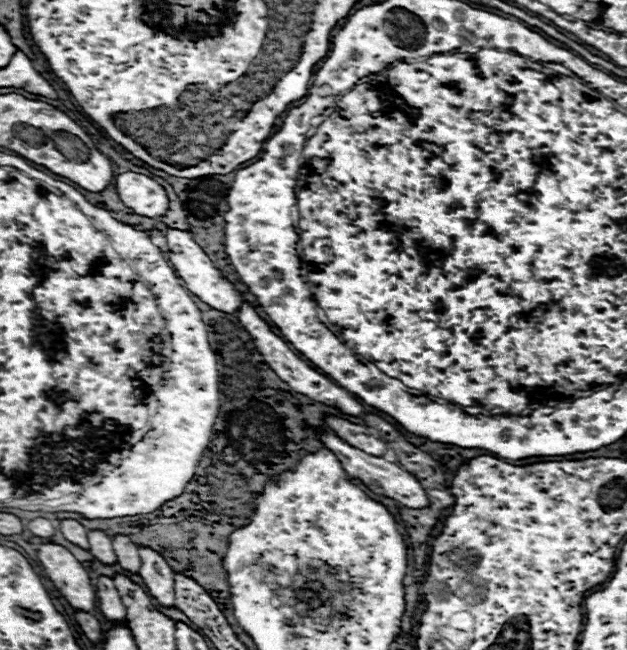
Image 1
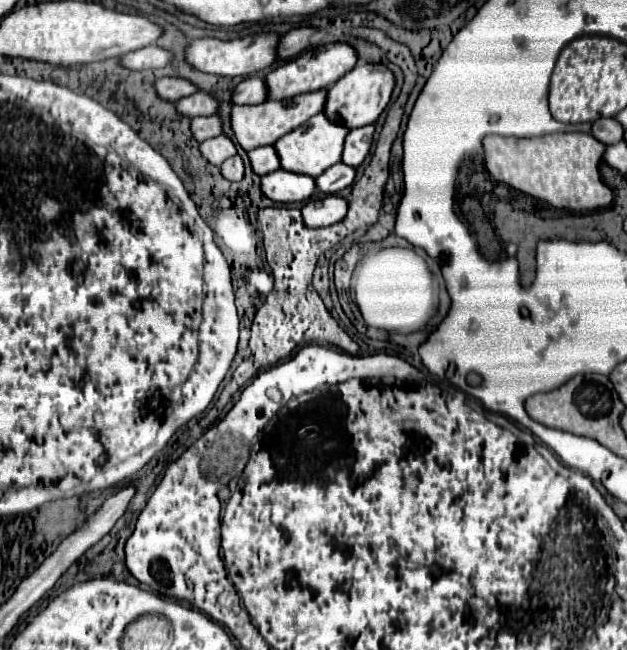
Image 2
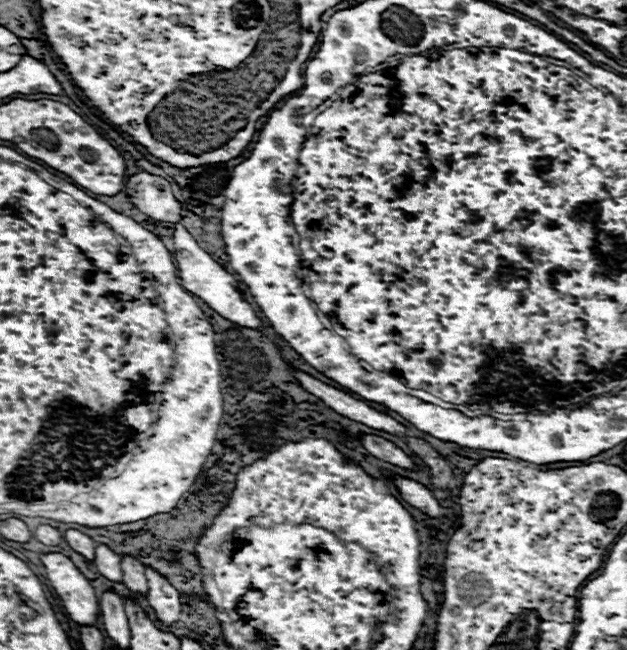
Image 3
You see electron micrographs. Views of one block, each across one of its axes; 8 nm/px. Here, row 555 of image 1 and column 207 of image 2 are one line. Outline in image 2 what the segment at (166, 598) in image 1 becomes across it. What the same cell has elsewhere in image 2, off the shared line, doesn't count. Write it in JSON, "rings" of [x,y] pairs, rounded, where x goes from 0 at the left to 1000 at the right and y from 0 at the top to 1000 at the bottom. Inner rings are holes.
{"rings":[[[351,206],[344,212],[335,212],[335,215],[322,218],[319,222],[319,234],[322,234],[322,240],[335,252],[351,255],[360,243],[367,243],[367,240],[376,237],[376,225],[373,225],[373,218],[360,206]]]}

